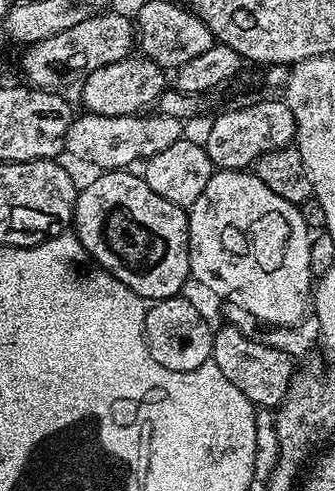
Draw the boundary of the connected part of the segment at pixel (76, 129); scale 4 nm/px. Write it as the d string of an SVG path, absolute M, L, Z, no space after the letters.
M164 111L152 112L150 115L133 117L110 117L84 112L83 117L76 116L71 122L65 142L66 152L72 153L79 161L87 165L96 165L96 170L110 171L127 169L134 161L142 162L148 157L165 151L173 143L182 140L184 122L175 116L168 116Z

